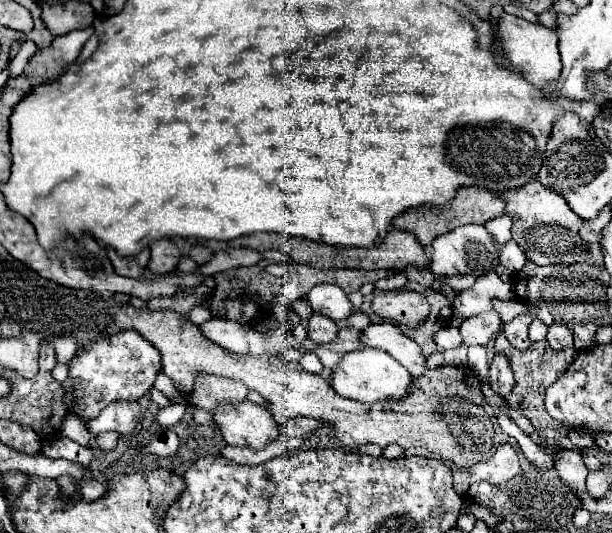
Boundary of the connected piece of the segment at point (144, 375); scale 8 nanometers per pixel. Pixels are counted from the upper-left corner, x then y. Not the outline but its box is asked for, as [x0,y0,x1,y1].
[62,330,158,424]

